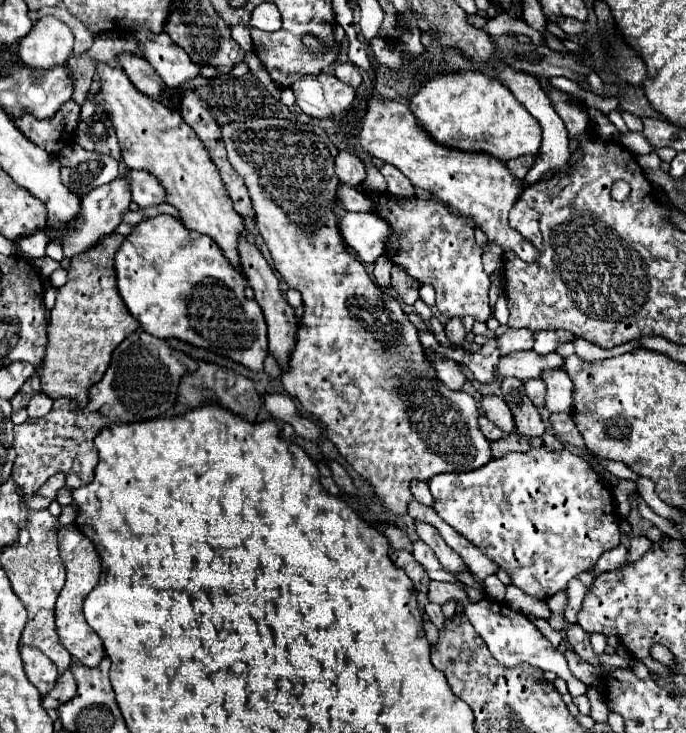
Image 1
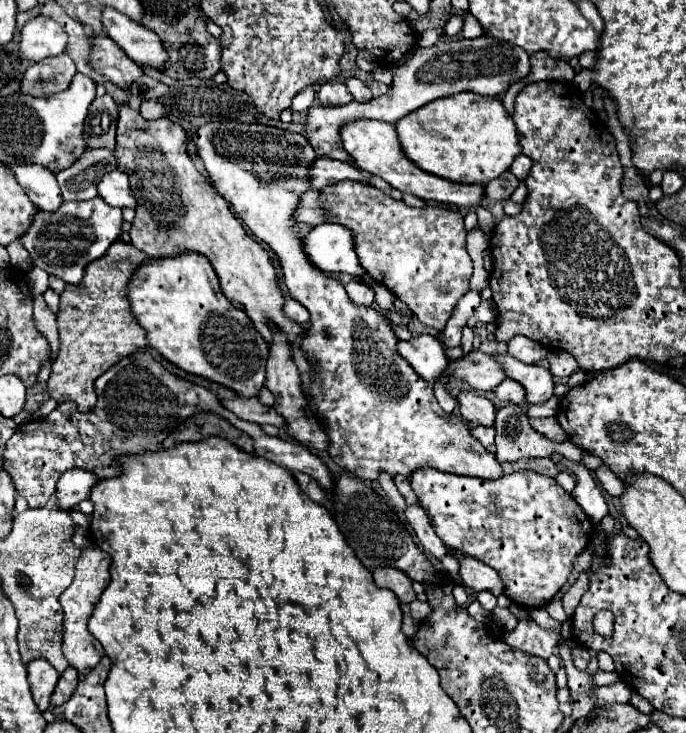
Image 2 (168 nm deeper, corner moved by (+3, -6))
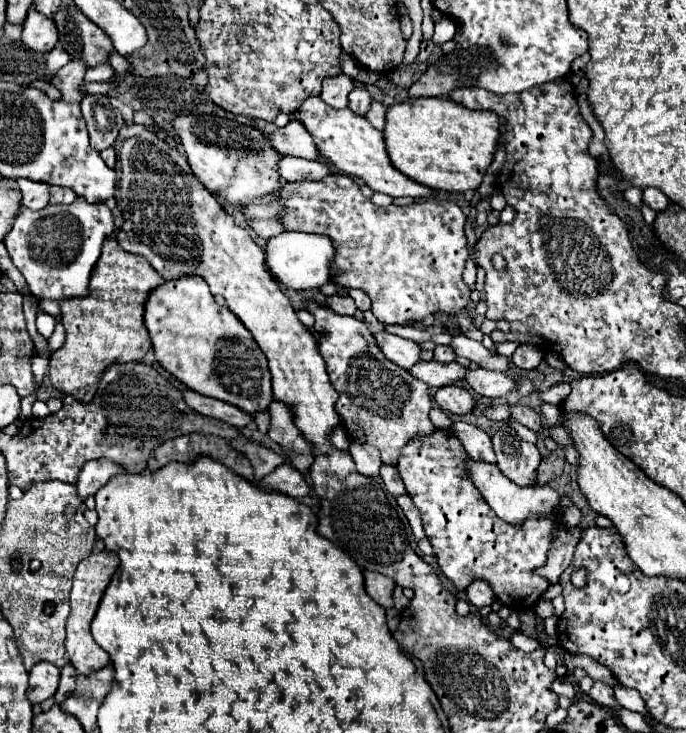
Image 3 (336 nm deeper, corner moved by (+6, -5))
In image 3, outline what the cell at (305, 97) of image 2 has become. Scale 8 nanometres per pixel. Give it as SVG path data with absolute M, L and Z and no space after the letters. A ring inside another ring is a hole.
M319 96L307 98L297 110L295 110L295 120L303 122L307 126L309 134L313 136L313 142L317 144L317 150L323 154L323 158L333 164L339 172L363 180L373 192L387 194L391 198L395 196L411 196L411 198L423 198L431 196L433 190L405 178L397 168L391 166L385 150L385 140L383 132L375 130L363 116L353 114L349 108L337 110L327 106Z

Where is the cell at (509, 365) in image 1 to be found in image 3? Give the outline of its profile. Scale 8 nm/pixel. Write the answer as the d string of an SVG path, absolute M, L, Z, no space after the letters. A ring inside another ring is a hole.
M417 362L417 366L409 368L409 374L413 374L413 378L425 382L431 390L437 390L441 386L449 386L455 382L463 382L465 378L465 370L461 364L457 362L449 362L449 364L441 364L441 362Z

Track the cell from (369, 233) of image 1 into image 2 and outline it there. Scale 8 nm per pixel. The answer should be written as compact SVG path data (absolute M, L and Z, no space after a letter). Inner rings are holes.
M338 223L316 225L304 237L304 251L308 259L324 273L350 273L354 277L364 277L360 259L356 257L352 231Z

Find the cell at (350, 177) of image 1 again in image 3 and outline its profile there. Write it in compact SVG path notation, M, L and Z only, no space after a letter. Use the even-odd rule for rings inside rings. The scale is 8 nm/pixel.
M281 158L279 174L283 180L305 180L305 178L321 178L331 174L327 164L305 160L305 158Z

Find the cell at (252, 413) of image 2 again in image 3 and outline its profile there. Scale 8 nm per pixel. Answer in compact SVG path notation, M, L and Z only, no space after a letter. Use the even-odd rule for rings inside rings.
M183 390L183 398L185 398L185 404L189 408L193 408L195 412L209 416L209 418L215 418L215 420L221 420L221 422L227 422L235 428L245 428L249 422L253 422L253 418L249 414L245 414L243 410L239 410L227 402L215 400L215 398L201 396L193 390Z

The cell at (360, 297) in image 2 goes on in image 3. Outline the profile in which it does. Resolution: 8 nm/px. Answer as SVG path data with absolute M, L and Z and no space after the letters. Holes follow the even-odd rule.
M329 296L325 300L325 306L333 308L333 312L341 314L341 316L353 316L357 312L355 302L349 296L345 296L345 298L341 298L341 296Z

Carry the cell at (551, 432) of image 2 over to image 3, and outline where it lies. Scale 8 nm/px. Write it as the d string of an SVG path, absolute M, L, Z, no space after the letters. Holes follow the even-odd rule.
M509 404L509 408L511 408L511 418L513 420L521 422L523 426L531 428L533 432L541 432L543 430L541 428L541 418L539 418L539 414L533 408L523 406L523 404Z

